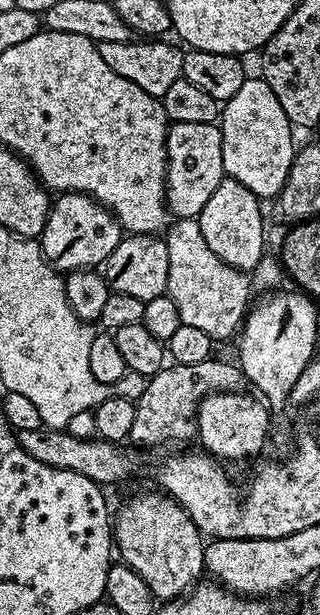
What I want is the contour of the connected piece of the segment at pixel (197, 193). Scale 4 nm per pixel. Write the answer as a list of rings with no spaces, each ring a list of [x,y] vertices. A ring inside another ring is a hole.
[[[207,122],[170,123],[167,134],[165,202],[170,213],[180,219],[194,219],[207,206],[215,186],[226,179],[223,170],[223,138],[217,124]]]

